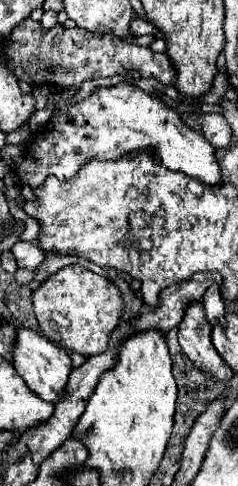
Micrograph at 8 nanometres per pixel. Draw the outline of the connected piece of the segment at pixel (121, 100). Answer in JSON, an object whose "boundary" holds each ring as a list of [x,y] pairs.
{"boundary":[[[128,83],[98,87],[84,101],[68,105],[54,115],[34,143],[28,145],[28,155],[16,165],[16,177],[20,183],[36,189],[50,175],[74,177],[86,159],[120,159],[130,151],[148,147],[156,151],[158,163],[166,169],[182,171],[192,179],[200,179],[204,185],[220,183],[220,167],[214,147],[200,133],[188,129],[178,113],[160,99]]]}

